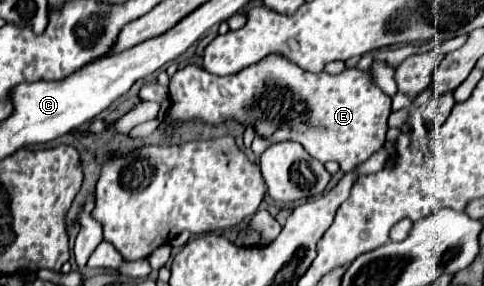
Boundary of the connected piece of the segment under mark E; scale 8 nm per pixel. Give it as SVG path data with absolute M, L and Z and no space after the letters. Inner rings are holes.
M271 53L263 57L259 63L225 77L213 75L195 63L185 65L177 69L177 73L171 77L169 99L171 99L171 109L167 111L167 117L165 117L169 123L173 121L185 123L185 121L199 119L199 121L211 121L211 125L219 125L233 119L241 125L253 127L259 137L271 143L297 141L321 163L337 161L343 173L367 161L379 147L383 147L385 133L387 133L387 117L391 115L391 97L385 95L371 81L371 75L367 71L347 69L339 75L329 75L327 71L311 73L301 69L281 53Z

